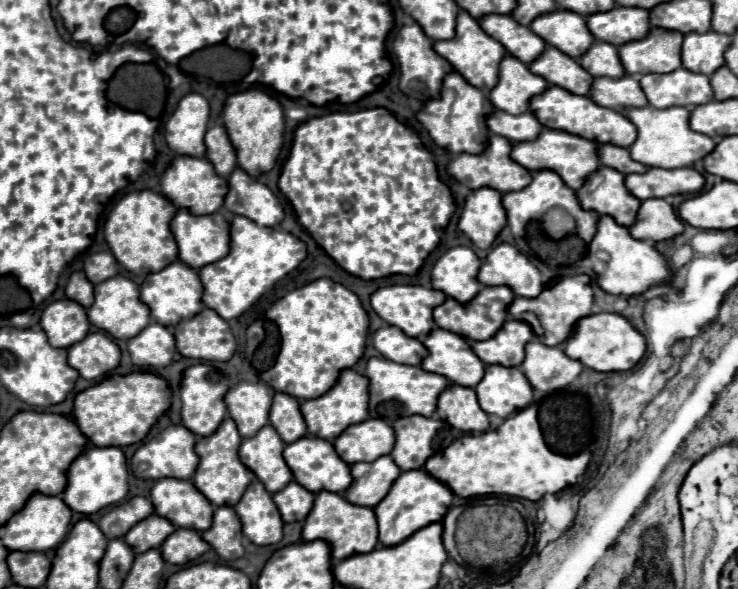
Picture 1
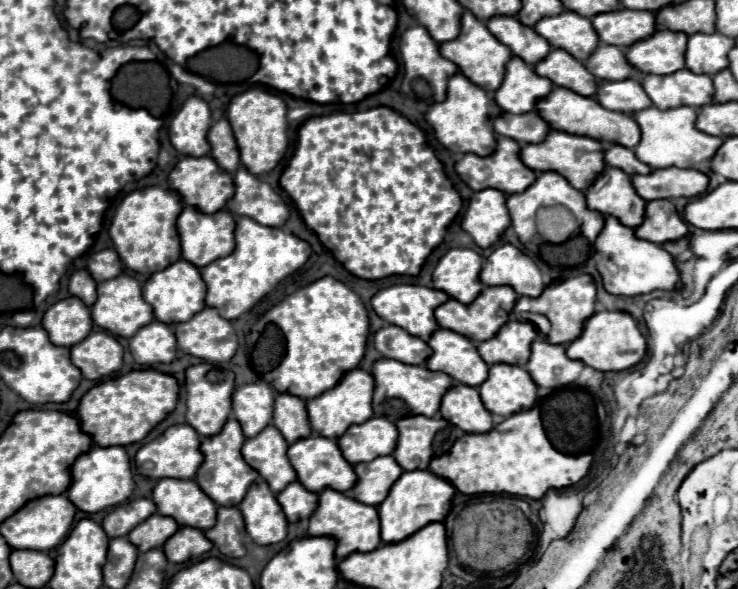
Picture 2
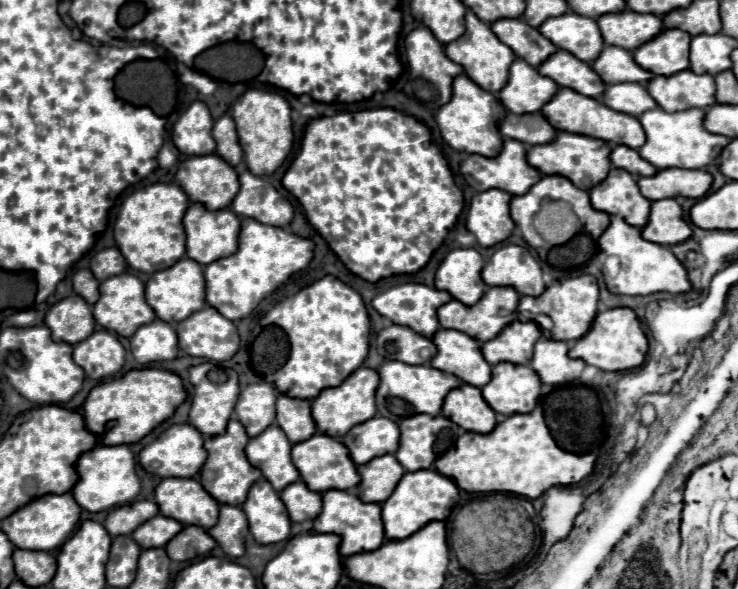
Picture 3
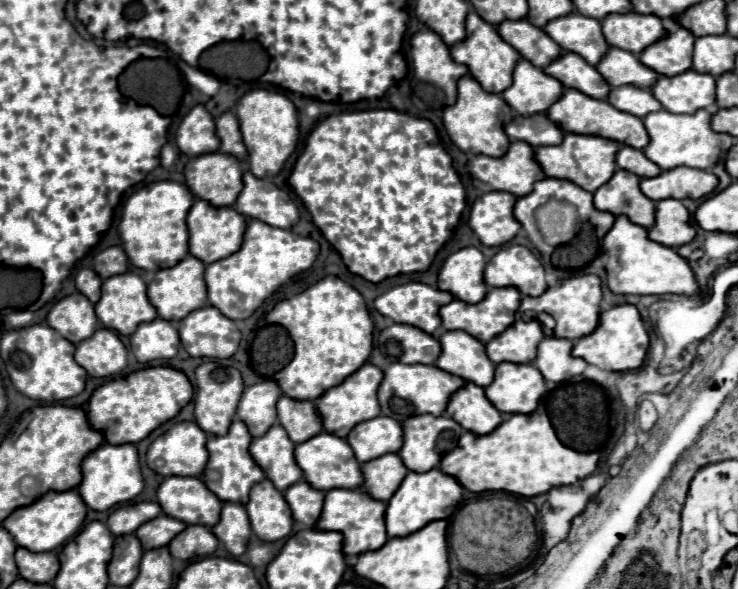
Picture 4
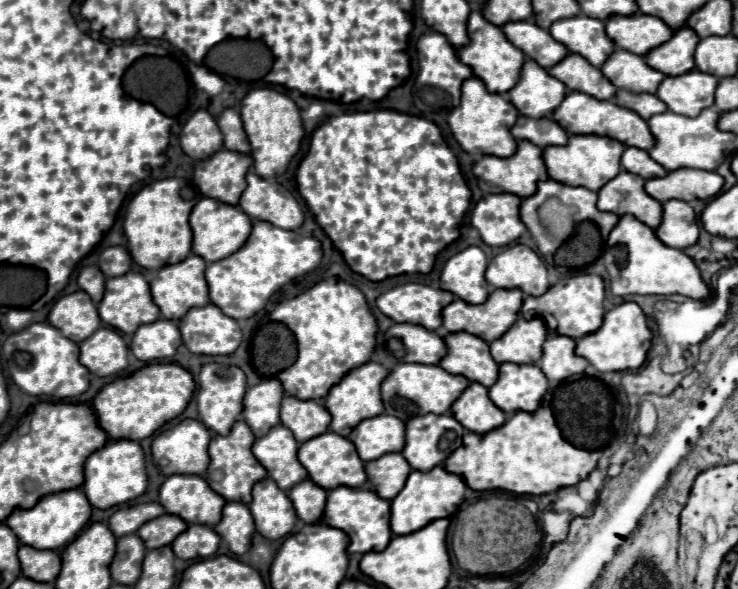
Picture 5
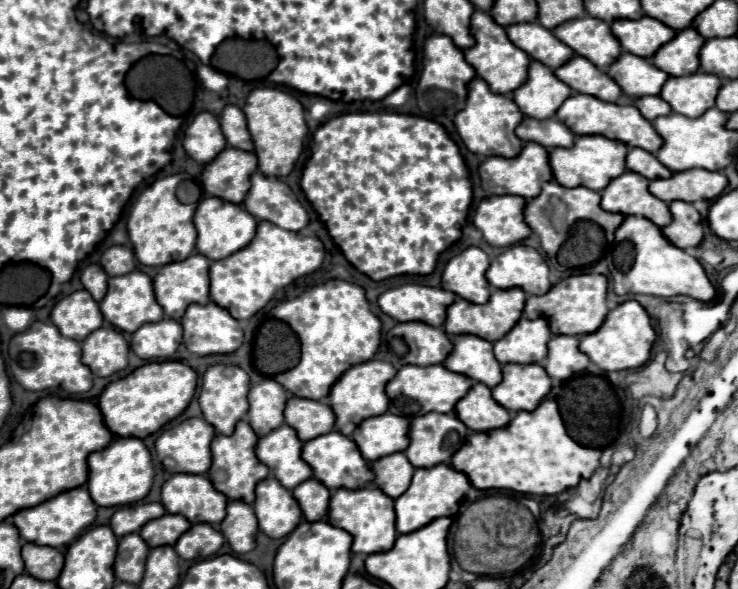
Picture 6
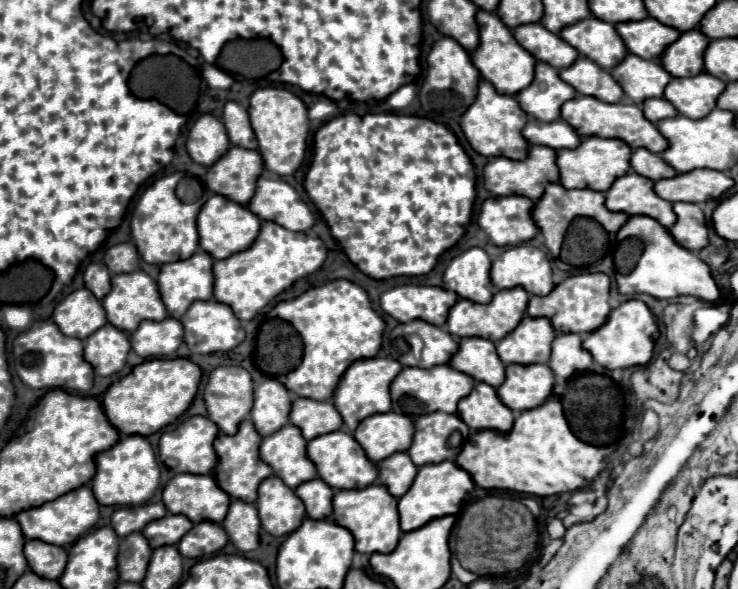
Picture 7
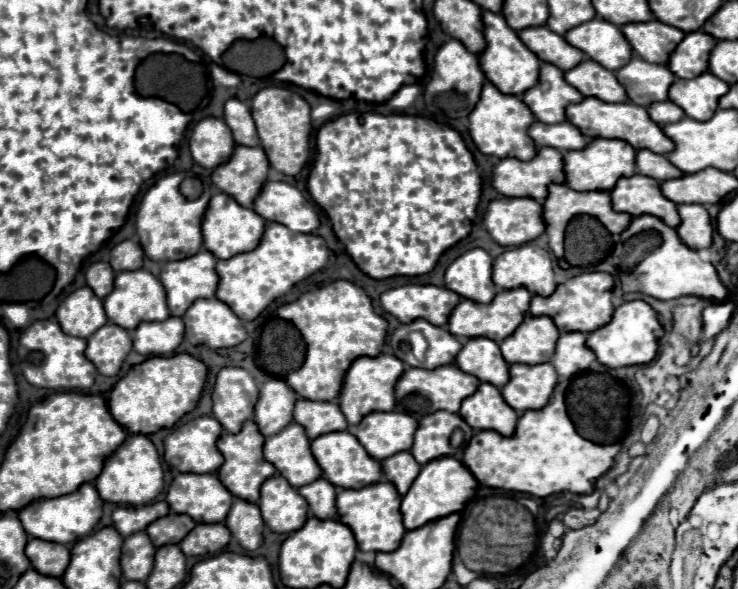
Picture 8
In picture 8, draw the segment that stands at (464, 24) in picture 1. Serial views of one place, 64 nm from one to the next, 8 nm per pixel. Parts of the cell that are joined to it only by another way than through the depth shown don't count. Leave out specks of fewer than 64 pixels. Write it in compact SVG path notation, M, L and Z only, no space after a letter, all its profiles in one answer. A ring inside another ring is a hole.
M484 12L482 14L484 20L484 36L486 36L486 50L480 54L480 64L482 70L486 74L486 78L496 84L496 88L504 94L514 94L514 96L522 96L526 90L530 90L532 86L538 84L538 76L540 76L540 58L524 46L524 42L520 40L518 32L508 28L504 16L496 14L496 12Z

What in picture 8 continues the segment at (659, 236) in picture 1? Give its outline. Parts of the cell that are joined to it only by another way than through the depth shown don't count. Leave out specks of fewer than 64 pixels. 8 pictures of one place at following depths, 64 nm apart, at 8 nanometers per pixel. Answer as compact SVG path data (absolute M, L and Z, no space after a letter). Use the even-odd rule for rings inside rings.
M680 204L678 206L682 224L676 228L682 242L692 250L708 248L712 244L712 220L704 206L700 204Z

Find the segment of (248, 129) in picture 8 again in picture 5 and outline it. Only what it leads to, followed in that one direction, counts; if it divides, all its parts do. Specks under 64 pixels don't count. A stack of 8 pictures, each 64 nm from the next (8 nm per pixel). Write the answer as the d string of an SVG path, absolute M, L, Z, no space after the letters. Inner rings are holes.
M226 108L218 116L218 126L224 134L224 148L242 152L242 154L250 152L250 144L248 144L246 132L244 132L244 126L242 126L242 118L234 108Z

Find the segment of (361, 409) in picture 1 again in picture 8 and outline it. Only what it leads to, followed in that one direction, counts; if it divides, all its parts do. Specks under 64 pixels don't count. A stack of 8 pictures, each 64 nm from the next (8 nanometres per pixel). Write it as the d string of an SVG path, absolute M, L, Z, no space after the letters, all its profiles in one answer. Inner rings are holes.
M380 354L380 356L374 356L374 358L370 358L370 356L358 358L350 366L350 370L344 378L340 398L338 398L338 404L340 404L348 424L352 424L352 426L358 424L370 412L390 412L396 404L392 388L396 388L396 380L400 378L400 372L404 372L404 362L396 356Z

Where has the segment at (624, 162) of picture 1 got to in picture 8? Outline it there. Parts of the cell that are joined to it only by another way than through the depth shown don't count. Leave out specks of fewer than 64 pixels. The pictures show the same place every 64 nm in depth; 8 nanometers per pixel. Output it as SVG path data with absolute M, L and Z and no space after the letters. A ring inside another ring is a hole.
M638 150L636 156L636 170L644 176L650 176L654 180L670 180L670 178L680 178L684 176L682 170L678 170L666 156L656 154L652 150Z

